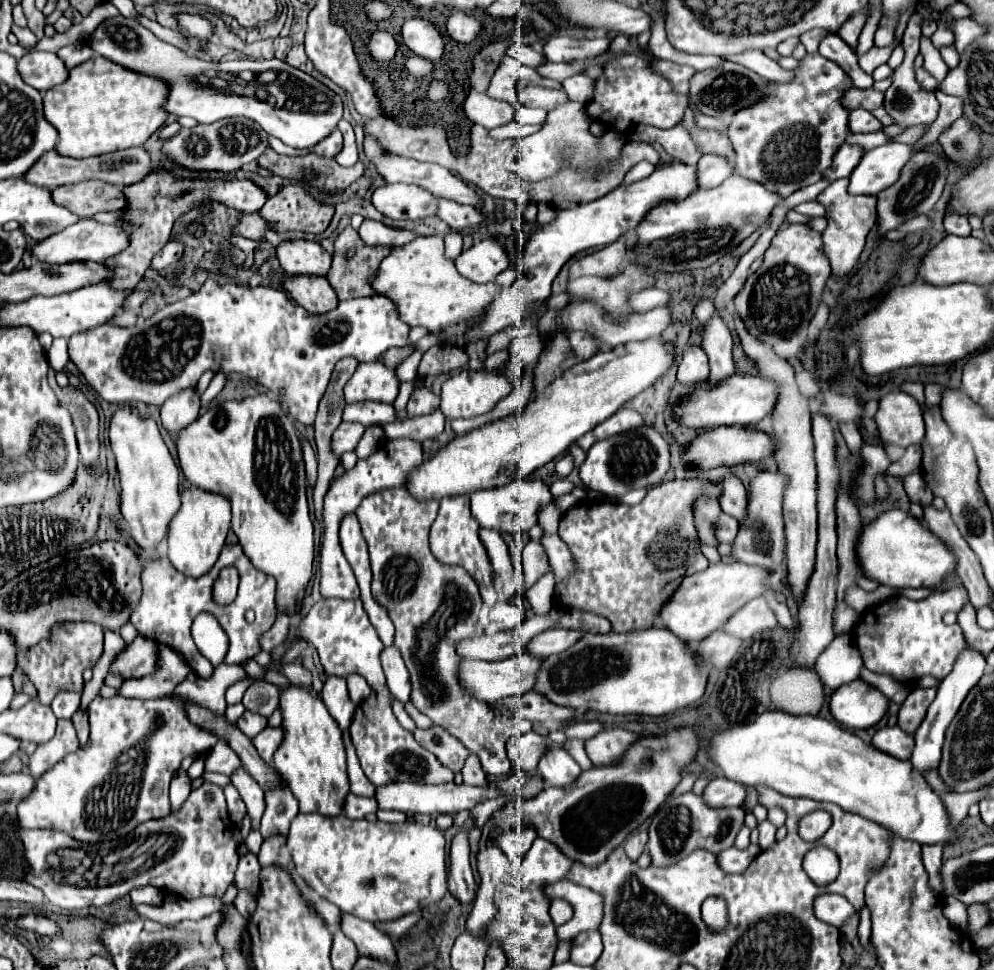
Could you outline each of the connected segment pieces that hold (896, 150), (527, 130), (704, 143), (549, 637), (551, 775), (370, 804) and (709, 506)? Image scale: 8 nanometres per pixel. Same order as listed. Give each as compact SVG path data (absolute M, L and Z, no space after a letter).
M888 143L864 153L864 157L850 175L848 193L878 195L882 189L888 189L900 177L900 171L910 157L910 145L902 143Z
M512 121L510 125L500 125L500 127L496 127L496 129L490 129L488 133L490 133L490 137L494 137L494 139L518 141L518 139L522 139L522 137L526 137L526 135L536 133L538 129L540 129L540 125L530 127L530 125L520 125L520 123L516 123L516 121Z
M692 129L692 139L696 141L698 149L702 153L716 153L716 155L724 155L728 159L734 159L734 151L732 151L732 143L724 133L718 131L706 131L706 129Z
M560 627L548 629L532 639L532 643L528 645L528 653L536 655L540 659L554 655L554 653L562 653L564 649L572 647L582 635L584 635L584 631L570 631L570 629L560 629Z
M552 745L548 753L540 759L538 771L546 785L550 787L566 787L580 775L580 765L558 745Z
M348 795L346 803L344 803L344 815L350 819L364 819L368 813L376 813L376 811L378 811L376 799Z
M700 495L696 497L696 505L694 505L694 521L696 521L696 531L702 543L708 545L718 545L716 537L714 537L714 525L716 519L720 515L720 505L718 499L712 495Z

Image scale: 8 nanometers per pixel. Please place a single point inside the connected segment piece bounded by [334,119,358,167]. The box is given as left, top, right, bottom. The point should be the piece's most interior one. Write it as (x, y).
(348, 156)

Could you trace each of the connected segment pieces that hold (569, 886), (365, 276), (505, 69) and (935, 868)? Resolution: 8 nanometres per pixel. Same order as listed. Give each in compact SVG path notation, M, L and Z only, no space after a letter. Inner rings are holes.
M568 879L546 885L548 899L564 899L574 907L574 917L556 929L560 941L570 941L582 931L598 929L602 921L602 899L588 887L580 887Z
M350 225L340 231L334 239L334 255L332 255L332 265L328 269L328 275L326 279L330 281L332 289L336 291L338 299L340 301L346 301L346 299L356 299L356 297L368 297L368 295L374 295L376 291L372 289L370 281L372 281L372 275L376 275L376 269L380 265L380 261L386 257L386 253L390 253L394 247L384 247L384 245L378 245L378 247L370 247L366 245L358 231L354 231ZM348 249L356 249L356 253L352 257L348 257Z
M504 57L486 89L488 97L496 99L496 101L506 101L516 105L518 103L518 91L516 91L516 81L518 79L526 79L526 71L536 73L530 67L524 67L520 61L516 61L514 57Z
M922 845L922 863L930 875L930 885L938 895L942 895L942 883L940 883L942 851L944 851L944 845Z

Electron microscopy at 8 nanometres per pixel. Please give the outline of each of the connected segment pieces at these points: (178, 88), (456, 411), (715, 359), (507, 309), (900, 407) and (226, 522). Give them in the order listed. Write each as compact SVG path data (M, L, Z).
M110 17L102 21L96 31L90 35L88 45L102 57L112 59L114 63L120 63L128 69L136 69L138 73L148 73L154 77L164 79L170 85L170 95L166 101L166 109L172 115L188 115L194 117L198 123L214 123L226 117L248 117L268 133L278 137L290 147L314 147L318 141L328 137L332 129L342 119L342 99L330 91L326 85L316 81L312 75L288 65L280 59L232 59L232 61L202 61L170 43L160 41L152 31L136 23L128 17Z
M462 369L458 373L452 373L444 383L442 383L442 403L440 403L440 411L448 417L448 419L470 419L476 415L484 415L488 411L494 409L494 405L508 397L512 393L512 383L506 377L498 377L490 371L474 371L474 369Z
M714 315L704 325L702 349L710 359L710 377L708 377L710 385L716 385L722 379L736 373L736 367L732 361L732 335L726 323L720 319L720 315Z
M674 161L670 165L660 165L656 167L656 171L632 185L620 185L616 189L612 189L608 195L592 201L592 203L584 203L584 205L574 205L570 209L562 209L558 211L556 219L548 225L544 225L540 231L536 231L532 235L532 239L526 243L526 255L524 255L524 271L526 275L522 275L518 281L520 289L506 288L501 290L498 298L492 303L492 311L488 313L486 321L482 325L476 327L476 331L470 333L470 341L480 339L482 335L493 335L500 329L506 329L508 325L516 323L518 319L522 319L527 314L526 307L534 301L546 301L550 297L550 287L554 277L558 275L558 271L562 269L562 265L576 253L592 249L592 247L600 247L600 245L610 245L616 239L620 239L624 233L634 231L636 225L644 219L644 215L654 209L656 205L664 203L664 201L682 201L684 197L692 195L696 191L696 167Z
M892 391L884 395L874 419L882 443L906 449L910 445L920 445L924 439L922 407L908 393Z
M198 487L182 489L180 501L180 509L168 527L168 559L180 573L186 573L188 577L200 577L210 571L226 543L230 529L230 501L220 493L204 491Z

